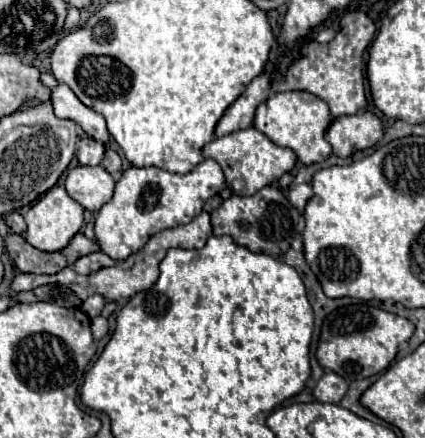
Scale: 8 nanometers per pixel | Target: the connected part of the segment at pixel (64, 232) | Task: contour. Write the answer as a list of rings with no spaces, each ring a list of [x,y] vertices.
[[[55,185],[31,205],[31,209],[25,213],[25,223],[27,223],[25,239],[33,247],[51,253],[51,251],[63,249],[73,239],[73,235],[81,229],[81,225],[83,225],[83,207],[67,195],[63,185]]]

